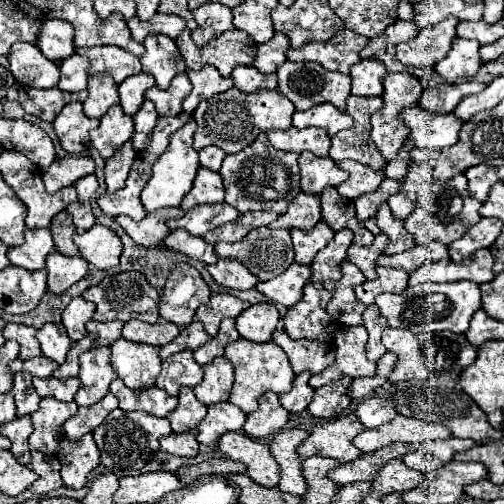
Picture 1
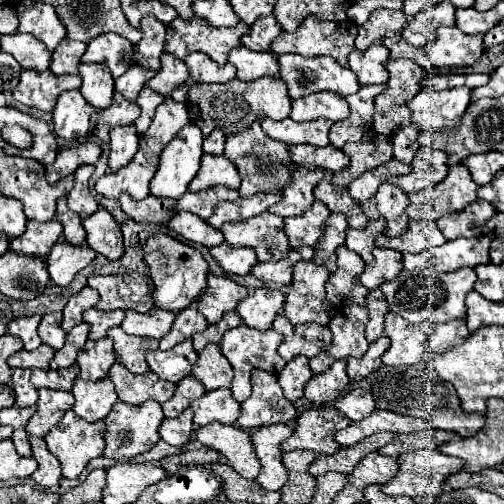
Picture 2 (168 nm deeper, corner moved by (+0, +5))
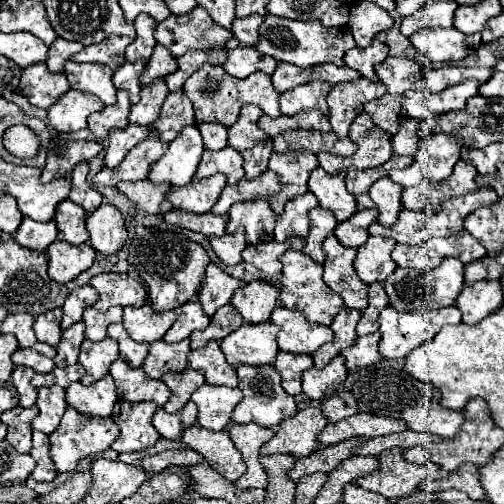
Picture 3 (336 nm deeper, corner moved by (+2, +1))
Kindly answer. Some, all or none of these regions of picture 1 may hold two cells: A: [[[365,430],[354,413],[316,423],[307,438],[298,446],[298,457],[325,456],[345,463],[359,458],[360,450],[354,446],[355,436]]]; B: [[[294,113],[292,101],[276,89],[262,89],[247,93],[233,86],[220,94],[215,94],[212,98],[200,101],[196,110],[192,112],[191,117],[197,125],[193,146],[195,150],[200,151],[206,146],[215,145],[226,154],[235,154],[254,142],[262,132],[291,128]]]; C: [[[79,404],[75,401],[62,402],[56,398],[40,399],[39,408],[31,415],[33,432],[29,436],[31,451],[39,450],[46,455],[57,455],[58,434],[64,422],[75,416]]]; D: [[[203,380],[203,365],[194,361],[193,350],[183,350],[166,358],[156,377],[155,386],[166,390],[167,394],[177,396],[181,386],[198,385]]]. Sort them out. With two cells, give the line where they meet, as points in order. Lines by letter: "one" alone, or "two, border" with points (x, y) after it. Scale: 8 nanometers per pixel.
A: one
B: one
C: one
D: one

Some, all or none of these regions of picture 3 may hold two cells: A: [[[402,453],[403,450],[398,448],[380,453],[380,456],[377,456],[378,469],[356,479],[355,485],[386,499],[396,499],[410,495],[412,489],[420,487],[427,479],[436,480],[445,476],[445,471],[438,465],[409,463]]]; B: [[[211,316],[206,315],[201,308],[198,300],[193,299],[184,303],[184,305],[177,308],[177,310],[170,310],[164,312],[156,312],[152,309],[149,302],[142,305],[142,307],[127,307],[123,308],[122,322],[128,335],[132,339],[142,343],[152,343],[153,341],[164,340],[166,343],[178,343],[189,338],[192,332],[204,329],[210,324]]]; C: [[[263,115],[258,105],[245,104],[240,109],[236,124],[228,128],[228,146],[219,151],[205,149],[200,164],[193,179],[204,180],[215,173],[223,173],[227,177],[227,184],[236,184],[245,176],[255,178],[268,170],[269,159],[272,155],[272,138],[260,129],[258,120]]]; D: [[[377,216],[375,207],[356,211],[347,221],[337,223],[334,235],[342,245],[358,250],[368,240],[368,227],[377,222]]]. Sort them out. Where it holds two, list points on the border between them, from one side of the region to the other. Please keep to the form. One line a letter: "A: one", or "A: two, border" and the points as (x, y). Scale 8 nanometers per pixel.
A: one
B: two, border (177, 310), (176, 318), (165, 331), (163, 339)
C: two, border (228, 146), (231, 145), (239, 152), (245, 175)
D: one

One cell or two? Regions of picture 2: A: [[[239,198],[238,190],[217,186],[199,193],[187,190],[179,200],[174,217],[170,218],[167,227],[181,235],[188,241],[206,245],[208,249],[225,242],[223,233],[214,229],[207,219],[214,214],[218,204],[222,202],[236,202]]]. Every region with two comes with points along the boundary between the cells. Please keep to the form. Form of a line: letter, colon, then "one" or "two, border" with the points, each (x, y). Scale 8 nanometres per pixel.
A: two, border (175, 213), (189, 211), (206, 221)

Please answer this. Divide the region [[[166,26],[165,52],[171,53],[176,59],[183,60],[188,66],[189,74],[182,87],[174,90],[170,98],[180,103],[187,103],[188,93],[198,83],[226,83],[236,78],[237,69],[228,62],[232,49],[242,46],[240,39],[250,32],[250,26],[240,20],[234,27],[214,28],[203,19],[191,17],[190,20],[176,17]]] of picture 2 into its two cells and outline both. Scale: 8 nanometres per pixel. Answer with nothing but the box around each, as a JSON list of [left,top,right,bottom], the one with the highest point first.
[[165,16,250,66],[170,53,237,103]]

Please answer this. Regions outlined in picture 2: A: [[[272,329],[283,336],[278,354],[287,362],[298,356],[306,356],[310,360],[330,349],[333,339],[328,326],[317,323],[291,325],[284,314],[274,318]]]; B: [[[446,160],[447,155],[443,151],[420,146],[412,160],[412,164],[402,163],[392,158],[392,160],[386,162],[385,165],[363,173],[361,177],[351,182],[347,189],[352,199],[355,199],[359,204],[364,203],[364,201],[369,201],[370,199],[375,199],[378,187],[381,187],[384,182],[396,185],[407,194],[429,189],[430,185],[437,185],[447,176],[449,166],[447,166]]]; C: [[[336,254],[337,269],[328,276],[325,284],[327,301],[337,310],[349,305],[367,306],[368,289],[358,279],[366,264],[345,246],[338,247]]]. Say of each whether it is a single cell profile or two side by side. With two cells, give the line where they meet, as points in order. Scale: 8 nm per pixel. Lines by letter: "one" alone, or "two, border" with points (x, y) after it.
A: one
B: two, border (411, 164), (408, 172), (401, 175), (393, 175), (389, 181)
C: one

